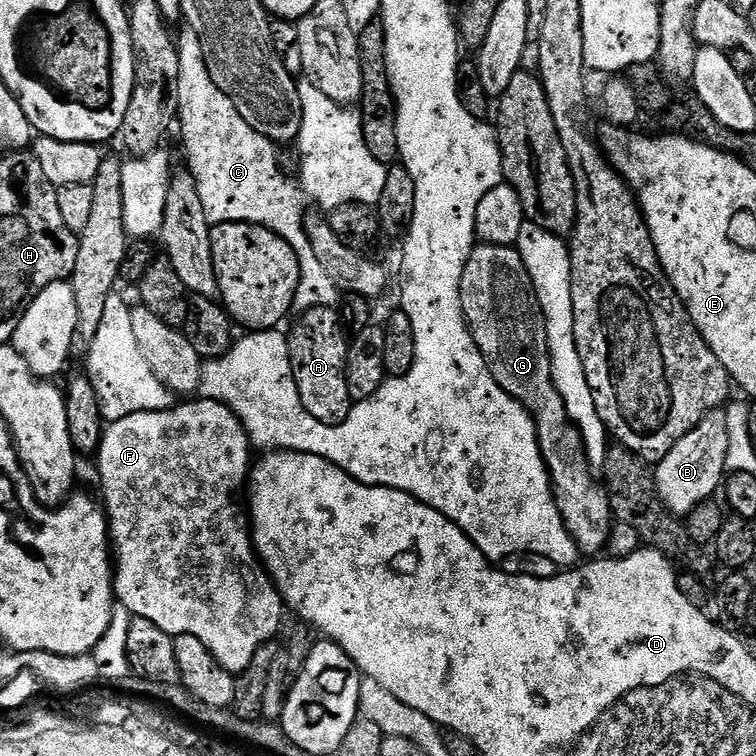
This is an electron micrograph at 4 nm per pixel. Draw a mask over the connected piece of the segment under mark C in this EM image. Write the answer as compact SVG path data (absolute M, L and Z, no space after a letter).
M189 27L183 29L184 33L179 33L178 47L180 53L178 54L178 106L180 111L178 113L178 132L180 128L180 136L184 139L184 152L188 155L188 164L186 164L187 171L192 173L194 182L198 186L198 198L202 198L202 210L206 210L206 218L209 225L215 226L218 224L261 224L263 228L269 228L274 234L278 234L283 240L292 247L294 254L298 258L298 266L300 267L300 281L298 282L298 290L296 297L292 303L293 309L297 313L309 312L311 308L330 308L339 305L342 300L342 290L334 282L334 278L330 278L330 274L326 274L322 262L318 262L318 254L314 254L314 246L310 244L308 237L308 230L306 227L306 211L300 205L300 192L287 180L286 177L280 173L280 164L276 161L276 152L278 152L277 145L272 141L267 140L262 134L258 134L258 130L254 130L254 126L250 126L246 122L246 118L242 118L242 114L238 114L238 110L234 106L234 102L230 102L230 98L226 98L226 94L222 94L222 90L218 90L218 86L214 86L214 82L210 78L210 74L206 70L206 62L202 54L202 46L198 42L198 38L194 34L194 30Z

